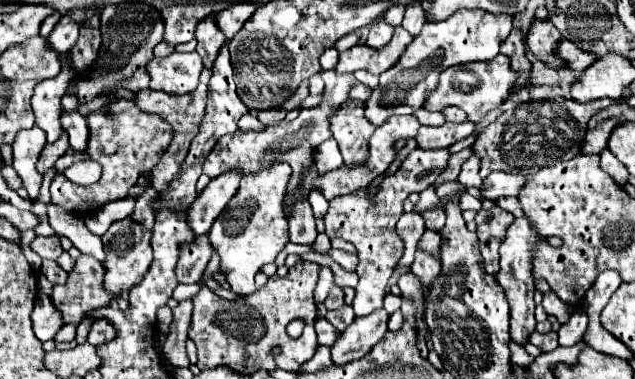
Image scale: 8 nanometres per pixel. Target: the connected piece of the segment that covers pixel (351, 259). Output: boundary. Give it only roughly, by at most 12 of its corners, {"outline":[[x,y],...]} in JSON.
{"outline":[[339,249],[329,255],[345,269],[355,271],[357,257]]}

